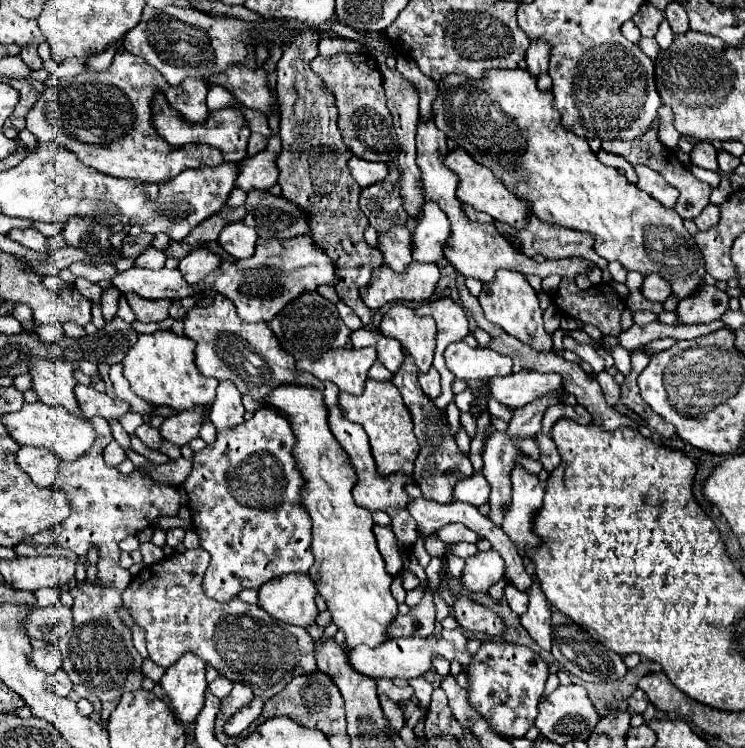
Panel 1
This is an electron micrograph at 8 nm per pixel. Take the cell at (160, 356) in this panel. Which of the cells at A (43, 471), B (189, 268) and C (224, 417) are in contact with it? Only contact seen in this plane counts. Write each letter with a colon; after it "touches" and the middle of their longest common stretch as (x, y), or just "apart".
A: apart
B: apart
C: touches (215, 393)

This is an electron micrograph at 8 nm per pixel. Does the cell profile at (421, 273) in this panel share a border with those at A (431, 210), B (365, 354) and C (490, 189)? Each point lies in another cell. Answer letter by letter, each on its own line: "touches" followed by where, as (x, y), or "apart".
A: touches (424, 262)
B: apart
C: apart

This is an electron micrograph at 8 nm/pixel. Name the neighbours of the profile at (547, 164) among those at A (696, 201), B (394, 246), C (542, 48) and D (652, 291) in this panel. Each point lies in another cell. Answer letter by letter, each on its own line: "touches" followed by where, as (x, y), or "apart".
A: touches (678, 214)
B: apart
C: touches (531, 73)
D: touches (663, 278)

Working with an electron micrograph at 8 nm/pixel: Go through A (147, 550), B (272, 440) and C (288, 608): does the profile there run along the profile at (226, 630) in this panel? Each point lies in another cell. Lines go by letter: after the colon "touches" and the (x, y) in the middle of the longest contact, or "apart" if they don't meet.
A: touches (155, 563)
B: touches (202, 580)
C: touches (279, 619)

